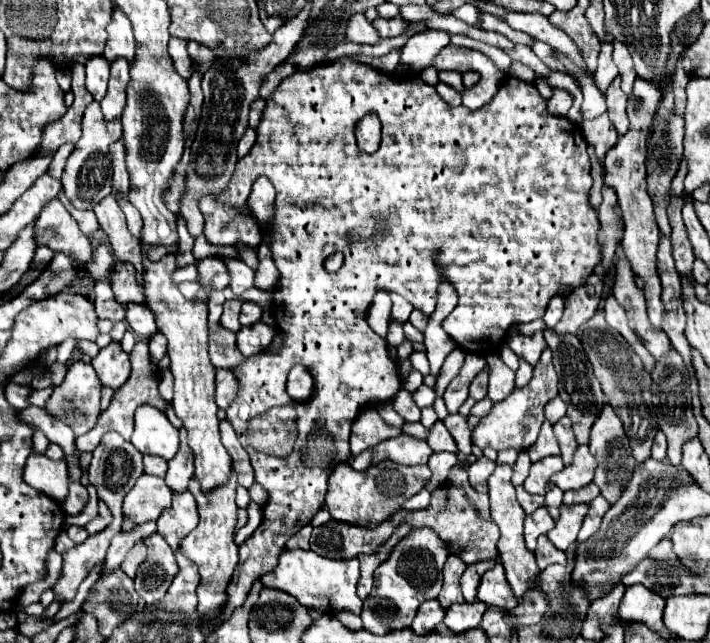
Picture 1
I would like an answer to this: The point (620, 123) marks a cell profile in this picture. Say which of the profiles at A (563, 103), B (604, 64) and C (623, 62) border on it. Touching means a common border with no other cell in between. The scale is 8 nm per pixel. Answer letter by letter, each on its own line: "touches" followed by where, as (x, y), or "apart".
A: apart
B: touches (611, 83)
C: touches (621, 87)

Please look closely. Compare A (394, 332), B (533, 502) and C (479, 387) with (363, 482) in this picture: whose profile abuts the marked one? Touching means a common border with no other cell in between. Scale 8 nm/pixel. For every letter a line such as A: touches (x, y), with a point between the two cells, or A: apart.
A: apart
B: apart
C: apart

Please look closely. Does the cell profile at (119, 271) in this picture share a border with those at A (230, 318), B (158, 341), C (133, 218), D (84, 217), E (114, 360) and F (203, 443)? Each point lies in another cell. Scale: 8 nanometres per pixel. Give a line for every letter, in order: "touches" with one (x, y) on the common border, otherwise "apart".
A: apart
B: apart
C: apart
D: apart
E: apart
F: touches (144, 294)

